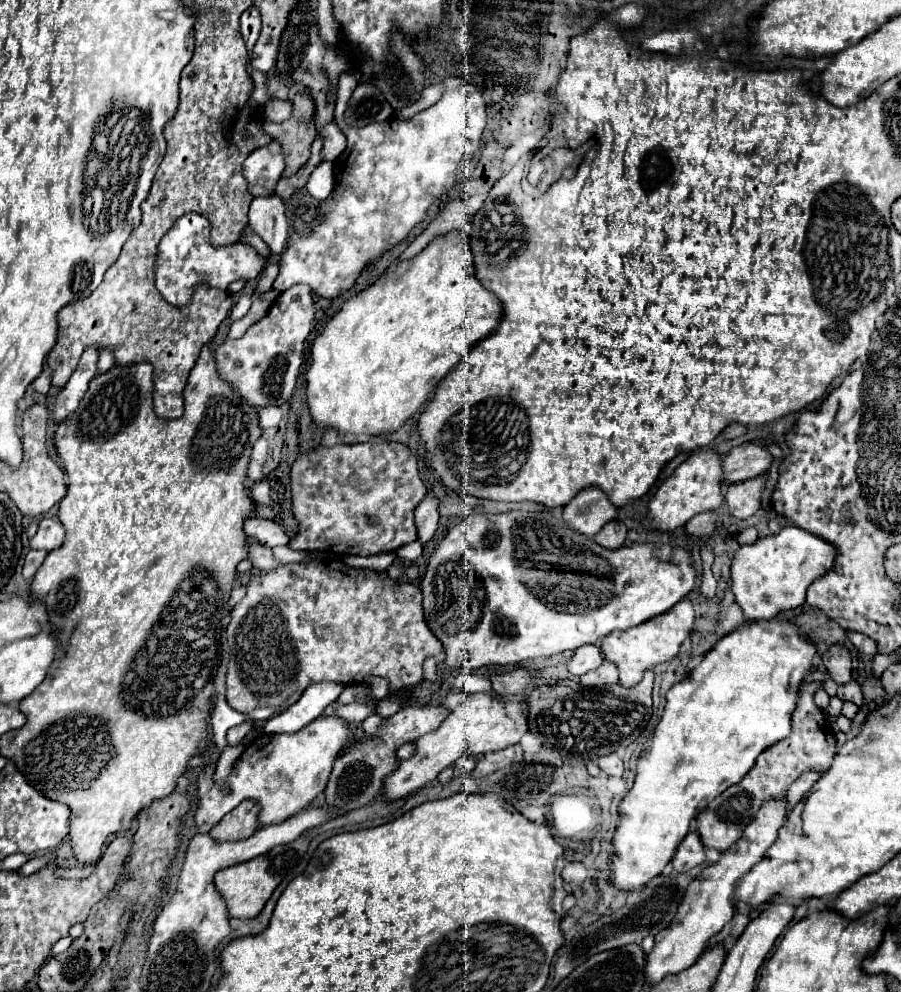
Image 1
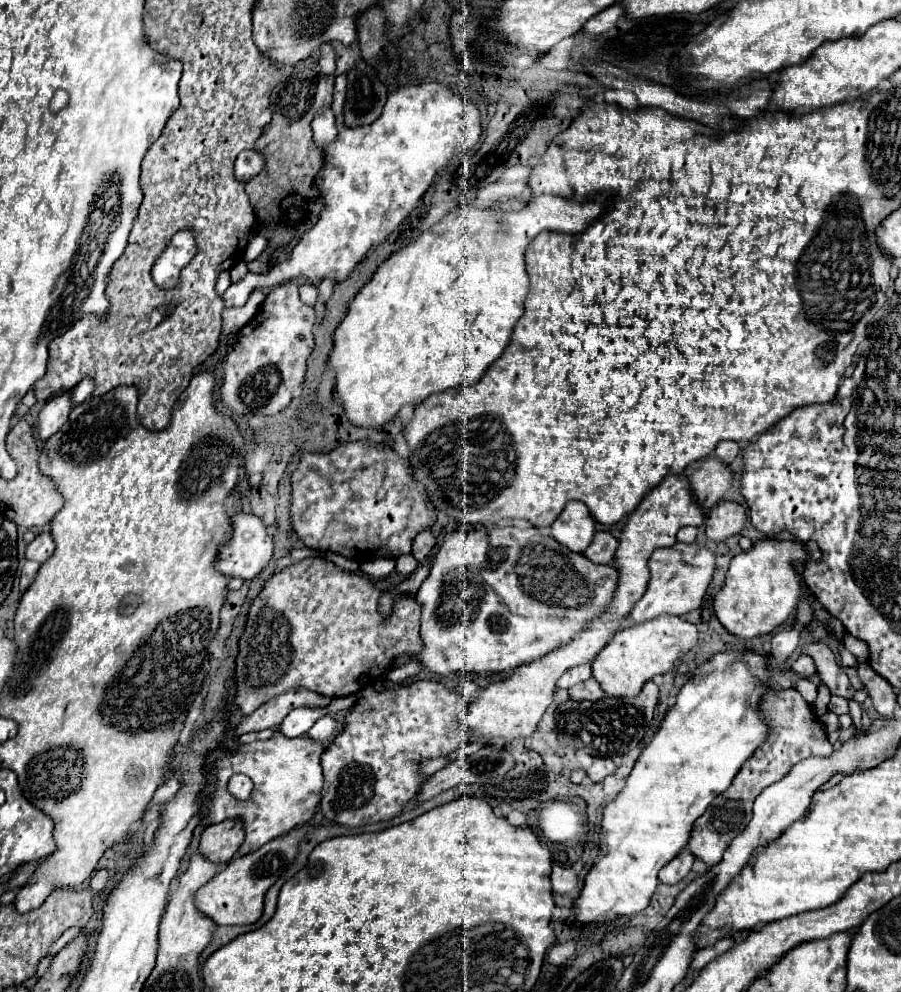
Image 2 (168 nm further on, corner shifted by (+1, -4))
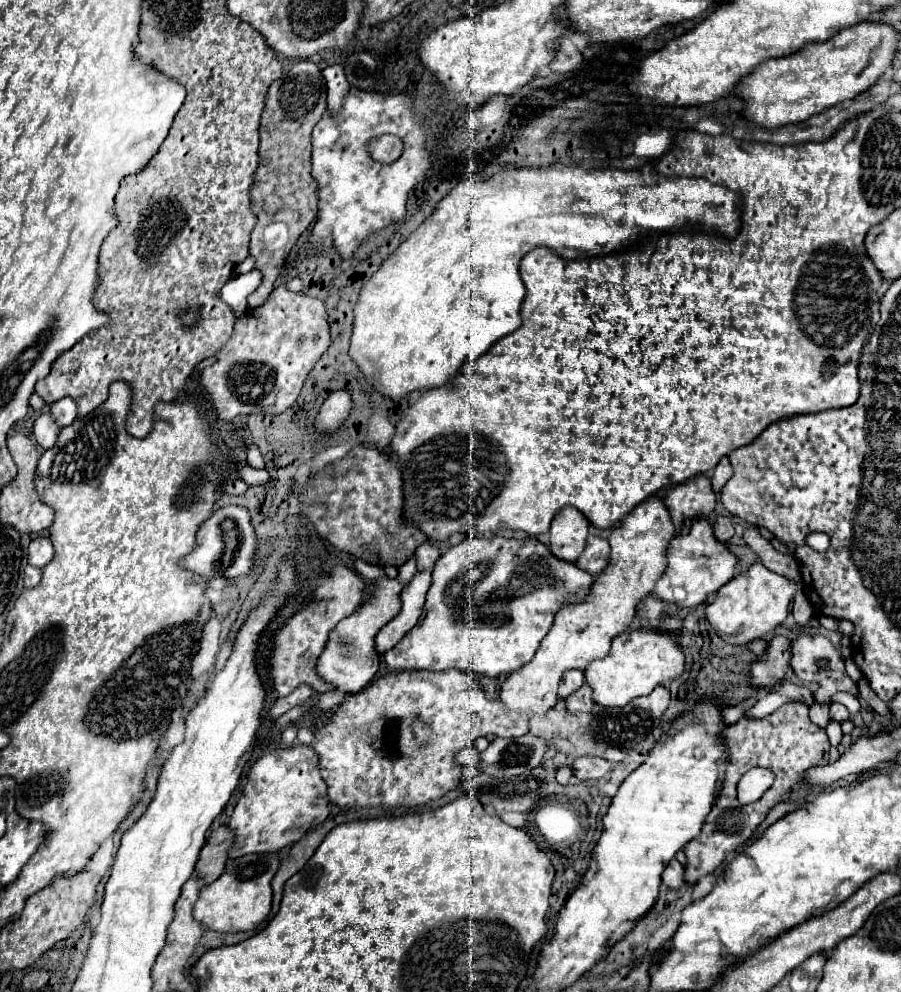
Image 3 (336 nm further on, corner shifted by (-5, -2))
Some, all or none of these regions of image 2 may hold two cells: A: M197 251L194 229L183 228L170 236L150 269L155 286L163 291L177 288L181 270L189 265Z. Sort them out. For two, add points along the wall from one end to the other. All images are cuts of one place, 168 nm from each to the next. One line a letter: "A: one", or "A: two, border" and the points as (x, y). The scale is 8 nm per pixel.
A: one

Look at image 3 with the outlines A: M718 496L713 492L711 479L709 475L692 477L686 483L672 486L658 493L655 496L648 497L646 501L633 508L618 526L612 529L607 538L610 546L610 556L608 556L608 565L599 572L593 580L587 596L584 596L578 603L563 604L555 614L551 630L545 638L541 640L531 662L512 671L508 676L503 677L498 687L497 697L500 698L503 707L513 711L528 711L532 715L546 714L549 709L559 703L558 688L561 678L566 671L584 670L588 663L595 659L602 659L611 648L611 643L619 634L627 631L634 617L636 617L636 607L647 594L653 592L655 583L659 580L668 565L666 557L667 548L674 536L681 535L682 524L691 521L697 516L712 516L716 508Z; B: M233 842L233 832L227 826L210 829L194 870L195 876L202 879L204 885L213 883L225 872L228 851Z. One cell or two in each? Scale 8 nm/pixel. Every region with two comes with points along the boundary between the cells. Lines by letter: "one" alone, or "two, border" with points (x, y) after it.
A: two, border (661, 493), (662, 505), (668, 511), (670, 521), (674, 527), (674, 535)
B: one

